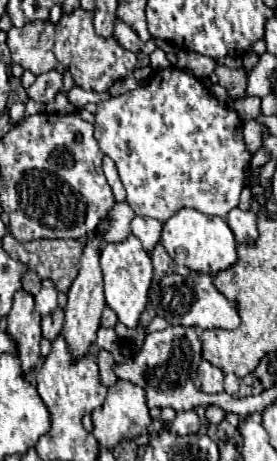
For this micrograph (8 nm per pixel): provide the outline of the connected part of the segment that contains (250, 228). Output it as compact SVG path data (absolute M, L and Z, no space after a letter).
M238 207L226 215L226 223L232 229L238 243L254 243L258 237L256 215L252 211L240 211Z

